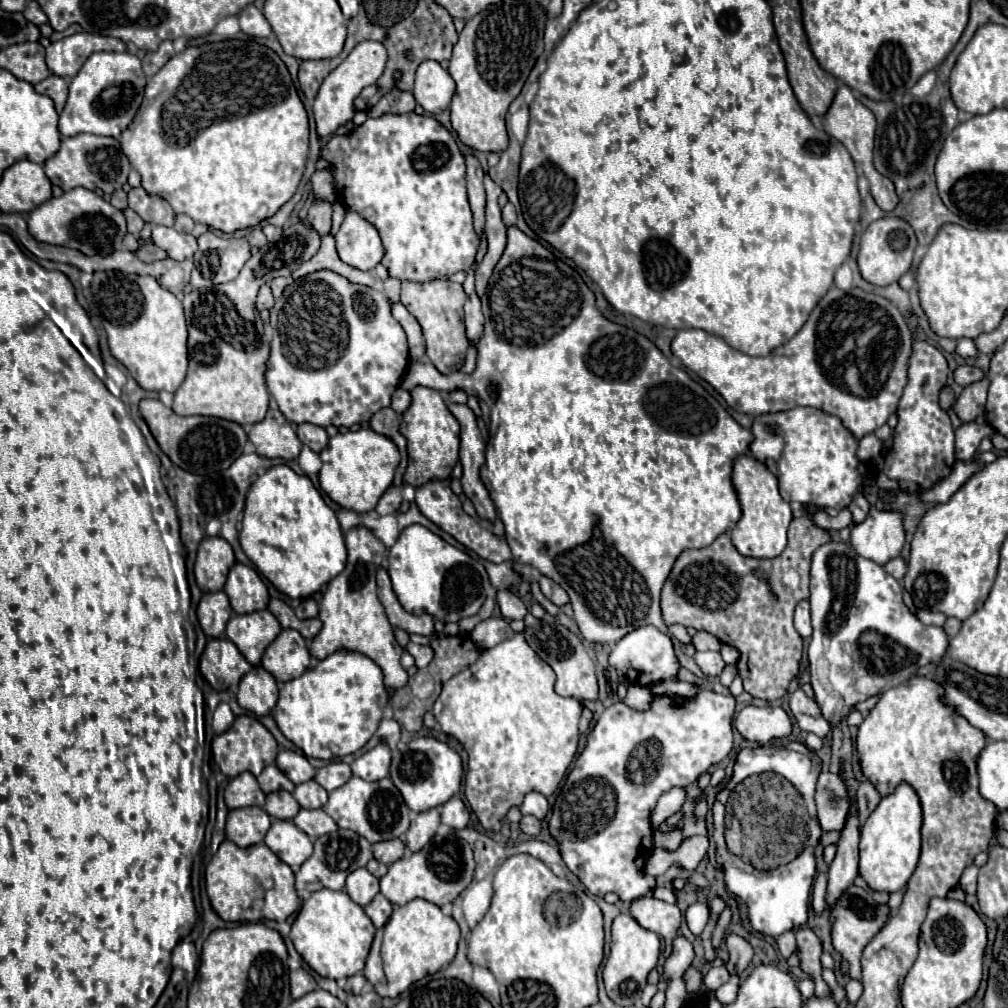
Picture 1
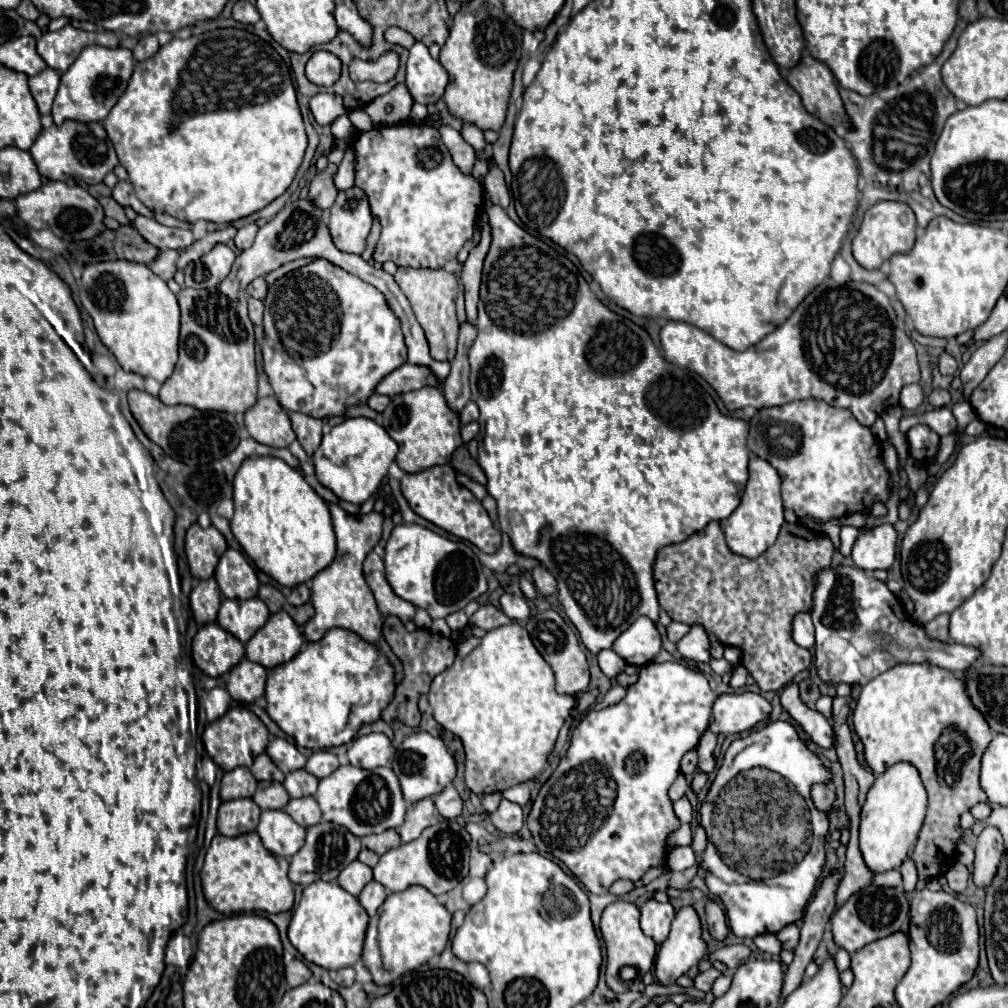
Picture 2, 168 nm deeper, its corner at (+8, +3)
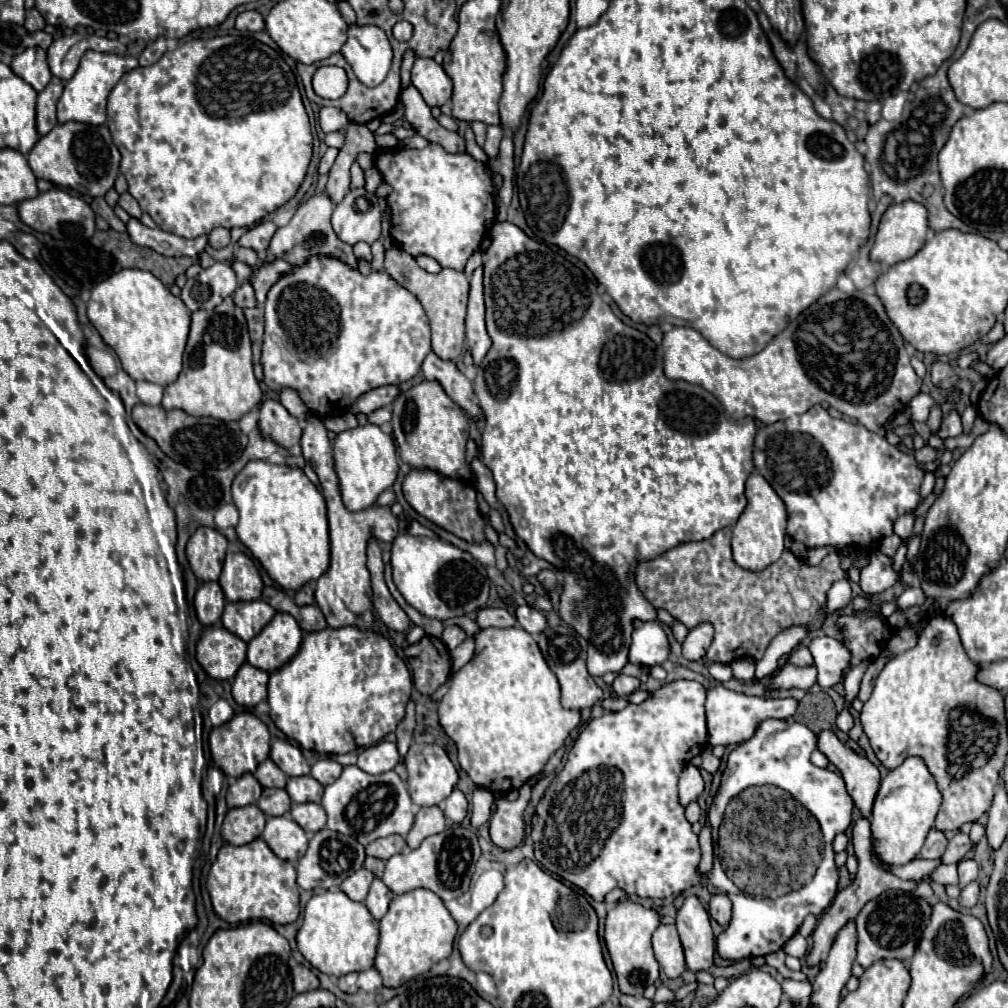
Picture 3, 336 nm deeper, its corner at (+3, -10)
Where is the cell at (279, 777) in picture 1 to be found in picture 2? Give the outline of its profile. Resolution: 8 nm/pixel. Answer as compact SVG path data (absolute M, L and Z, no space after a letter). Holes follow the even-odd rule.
M268 754L256 756L250 770L252 770L252 774L254 774L256 780L276 780L276 782L284 780L284 774L276 768L276 764L268 758Z

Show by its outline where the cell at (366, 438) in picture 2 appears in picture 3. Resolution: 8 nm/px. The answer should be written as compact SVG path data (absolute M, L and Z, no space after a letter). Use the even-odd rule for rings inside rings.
M359 425L355 429L343 431L333 441L333 459L335 471L339 475L339 487L343 495L343 503L349 511L363 511L371 507L377 497L393 485L397 479L397 453L395 441L391 435L383 433L377 425Z

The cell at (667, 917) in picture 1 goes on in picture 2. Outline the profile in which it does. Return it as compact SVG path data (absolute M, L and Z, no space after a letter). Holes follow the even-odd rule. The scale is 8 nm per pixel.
M648 898L640 906L640 926L642 926L644 934L654 938L658 944L662 944L666 940L674 916L676 916L676 912L670 902L662 904L654 898Z

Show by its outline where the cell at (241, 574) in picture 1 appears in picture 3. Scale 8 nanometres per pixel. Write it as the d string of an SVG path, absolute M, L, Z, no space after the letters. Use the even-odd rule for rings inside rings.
M241 551L227 553L219 583L227 601L255 601L263 591L263 581L253 559Z

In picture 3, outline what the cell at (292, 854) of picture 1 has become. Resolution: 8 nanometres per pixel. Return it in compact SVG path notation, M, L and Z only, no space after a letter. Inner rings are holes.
M287 815L269 817L263 831L263 839L275 855L291 863L297 863L301 855L305 855L305 847L309 843L307 833Z

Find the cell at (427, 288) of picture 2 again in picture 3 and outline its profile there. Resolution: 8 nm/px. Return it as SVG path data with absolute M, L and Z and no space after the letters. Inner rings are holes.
M393 247L385 253L385 271L405 289L415 293L421 301L431 325L433 353L441 359L457 359L465 345L465 307L469 295L469 281L465 273L457 269L441 269L439 273L427 273L407 251L401 251L401 247Z

